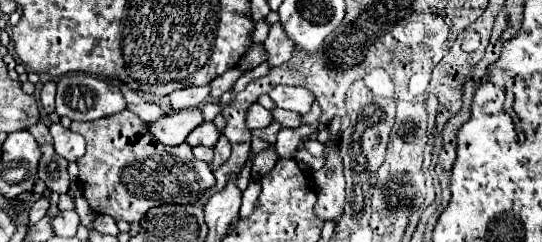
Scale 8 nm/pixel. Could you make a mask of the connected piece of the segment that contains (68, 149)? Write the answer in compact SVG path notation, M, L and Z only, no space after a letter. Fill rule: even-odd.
M52 124L50 134L54 140L54 150L68 162L76 162L84 154L84 138L80 134L72 134L62 124Z

